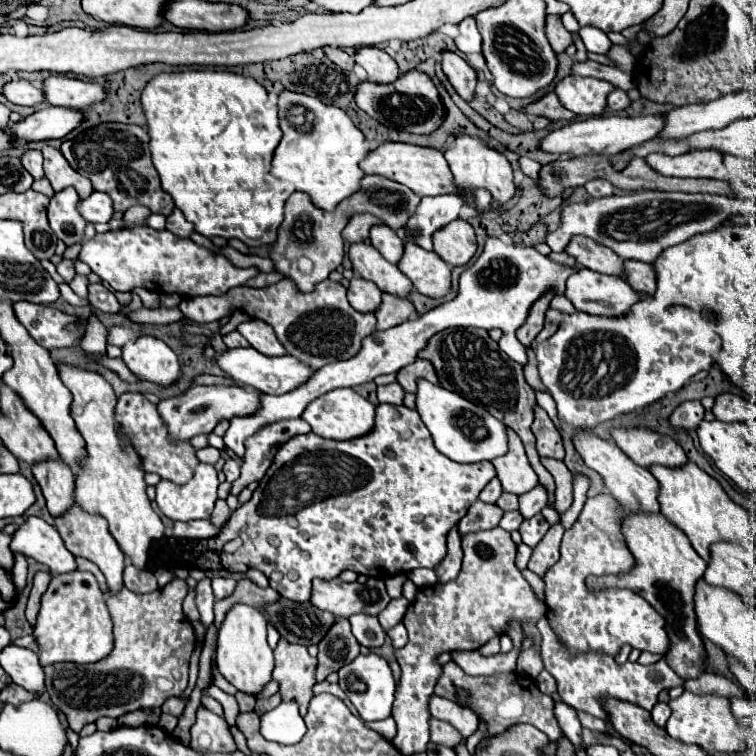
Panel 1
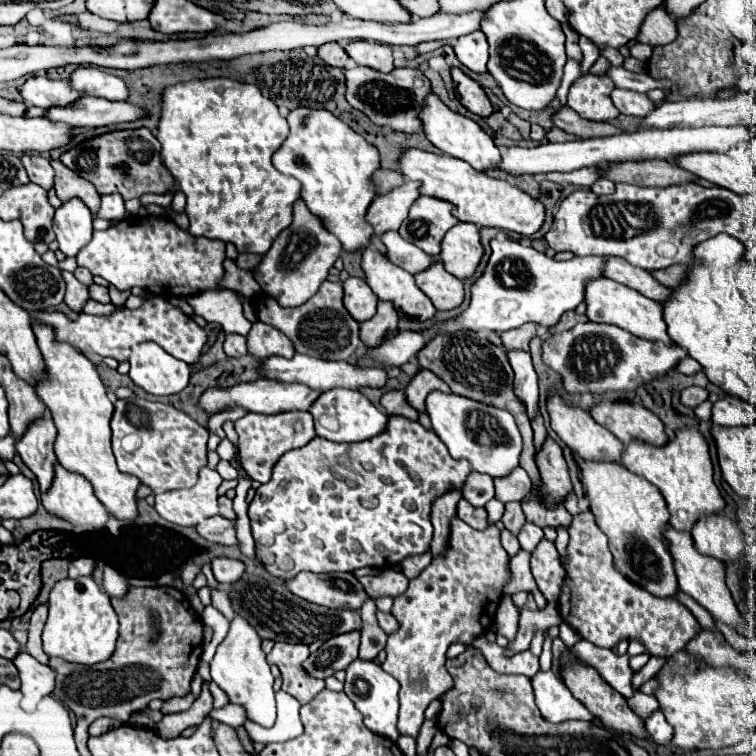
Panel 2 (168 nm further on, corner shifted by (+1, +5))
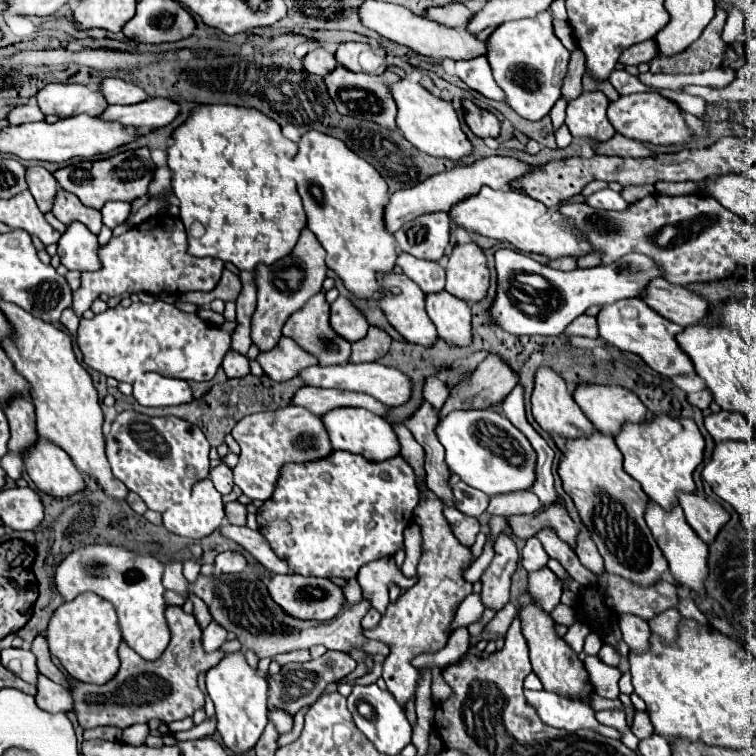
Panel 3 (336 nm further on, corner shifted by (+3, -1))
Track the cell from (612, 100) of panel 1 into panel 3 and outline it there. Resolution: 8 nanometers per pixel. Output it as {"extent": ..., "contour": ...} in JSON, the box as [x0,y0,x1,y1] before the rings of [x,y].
{"extent":[608,91,690,145],"contour":[[[658,91],[622,95],[608,105],[608,119],[618,133],[636,141],[650,141],[656,145],[680,145],[690,139],[690,129],[678,113],[678,107]]]}

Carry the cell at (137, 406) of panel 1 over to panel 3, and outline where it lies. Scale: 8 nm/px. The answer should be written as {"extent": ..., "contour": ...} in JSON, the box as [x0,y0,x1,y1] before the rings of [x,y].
{"extent":[106,411,210,511],"contour":[[[122,411],[114,419],[106,443],[106,457],[112,467],[112,475],[120,479],[130,491],[138,493],[148,509],[166,511],[174,503],[182,503],[190,497],[190,491],[196,481],[208,477],[208,451],[210,443],[200,431],[200,427],[180,419],[180,417],[150,417],[138,411]]]}

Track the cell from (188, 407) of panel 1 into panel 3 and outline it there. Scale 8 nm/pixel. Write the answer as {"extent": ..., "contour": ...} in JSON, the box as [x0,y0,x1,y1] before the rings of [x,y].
{"extent":[290,387,386,415],"contour":[[[300,387],[290,399],[290,405],[300,405],[314,415],[324,415],[326,411],[334,407],[364,407],[376,415],[386,413],[386,405],[380,405],[380,401],[364,393],[350,393],[350,391],[340,391],[340,389],[320,389],[320,387]]]}

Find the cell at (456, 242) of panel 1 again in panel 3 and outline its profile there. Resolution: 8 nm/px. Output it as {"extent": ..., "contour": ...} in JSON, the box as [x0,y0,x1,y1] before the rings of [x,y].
{"extent":[446,243,490,301],"contour":[[[456,243],[446,261],[446,291],[464,299],[480,301],[488,291],[490,273],[484,251],[476,243]]]}

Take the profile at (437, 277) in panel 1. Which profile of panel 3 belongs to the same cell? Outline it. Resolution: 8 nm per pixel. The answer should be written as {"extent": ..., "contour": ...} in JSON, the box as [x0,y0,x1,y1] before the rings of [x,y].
{"extent":[426,291,470,345],"contour":[[[448,291],[426,293],[426,311],[432,323],[438,329],[438,337],[454,343],[468,345],[470,343],[470,305]]]}

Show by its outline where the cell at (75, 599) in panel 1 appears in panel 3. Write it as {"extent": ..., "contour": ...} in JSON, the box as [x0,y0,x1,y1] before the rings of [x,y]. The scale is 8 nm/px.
{"extent":[46,593,122,683],"contour":[[[82,593],[72,601],[62,603],[54,615],[50,617],[48,629],[46,629],[46,641],[50,647],[50,653],[58,657],[62,667],[80,681],[86,683],[104,683],[110,681],[118,671],[118,643],[122,639],[116,611],[110,601],[104,601],[96,593]]]}

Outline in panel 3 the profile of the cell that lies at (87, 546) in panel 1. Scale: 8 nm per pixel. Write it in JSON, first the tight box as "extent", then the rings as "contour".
{"extent":[24,439,86,499],"contour":[[[38,439],[38,443],[24,455],[24,465],[36,487],[50,497],[64,499],[86,489],[72,459],[60,447],[44,439]]]}

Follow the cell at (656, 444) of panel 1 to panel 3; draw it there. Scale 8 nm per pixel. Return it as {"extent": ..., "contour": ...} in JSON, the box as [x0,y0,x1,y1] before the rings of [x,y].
{"extent":[574,385,646,437],"contour":[[[578,385],[574,401],[600,433],[616,437],[624,423],[644,423],[646,405],[624,387]]]}

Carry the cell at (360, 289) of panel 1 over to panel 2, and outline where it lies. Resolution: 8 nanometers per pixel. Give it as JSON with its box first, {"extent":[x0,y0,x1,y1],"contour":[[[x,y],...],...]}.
{"extent":[344,277,378,323],"contour":[[[348,277],[344,281],[344,307],[358,321],[364,323],[376,313],[378,297],[372,293],[366,281],[358,277]]]}

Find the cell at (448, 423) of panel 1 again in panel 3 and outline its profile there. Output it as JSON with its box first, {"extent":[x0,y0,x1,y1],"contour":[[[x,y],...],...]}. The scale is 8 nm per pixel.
{"extent":[436,409,536,495],"contour":[[[492,409],[452,411],[438,421],[436,435],[446,449],[446,465],[470,487],[486,495],[532,487],[536,453],[528,439],[504,415]]]}

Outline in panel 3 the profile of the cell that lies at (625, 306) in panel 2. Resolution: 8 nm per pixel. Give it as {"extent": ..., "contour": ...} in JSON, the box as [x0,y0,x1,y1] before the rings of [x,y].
{"extent":[596,299,694,377],"contour":[[[622,299],[618,303],[610,303],[604,305],[600,309],[600,313],[596,315],[598,319],[598,329],[600,329],[600,337],[604,341],[608,341],[610,345],[622,349],[622,351],[630,351],[640,355],[654,371],[666,375],[666,377],[674,377],[674,375],[684,375],[694,371],[694,365],[690,361],[690,357],[678,347],[676,343],[676,333],[682,331],[680,325],[660,317],[656,311],[652,311],[648,305],[644,305],[644,301],[640,299]]]}

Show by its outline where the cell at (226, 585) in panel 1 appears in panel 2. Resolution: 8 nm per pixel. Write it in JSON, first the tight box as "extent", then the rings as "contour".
{"extent":[212,557,244,585],"contour":[[[216,557],[212,559],[212,571],[220,585],[230,585],[238,581],[240,575],[244,573],[244,563],[230,557]]]}

